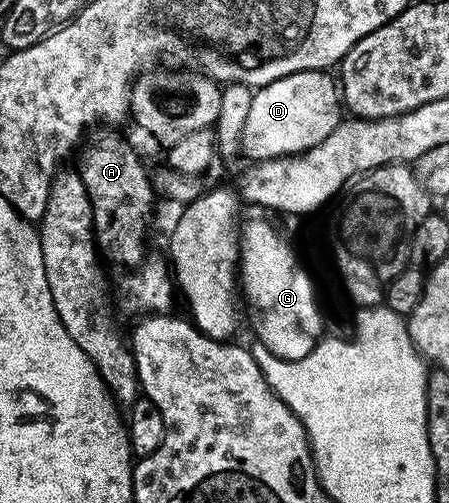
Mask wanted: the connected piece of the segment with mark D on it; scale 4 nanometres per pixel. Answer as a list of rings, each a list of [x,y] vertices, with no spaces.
[[[302,70],[258,87],[242,132],[242,155],[256,162],[300,154],[331,135],[343,120],[343,108],[336,81],[329,75],[328,71]]]

